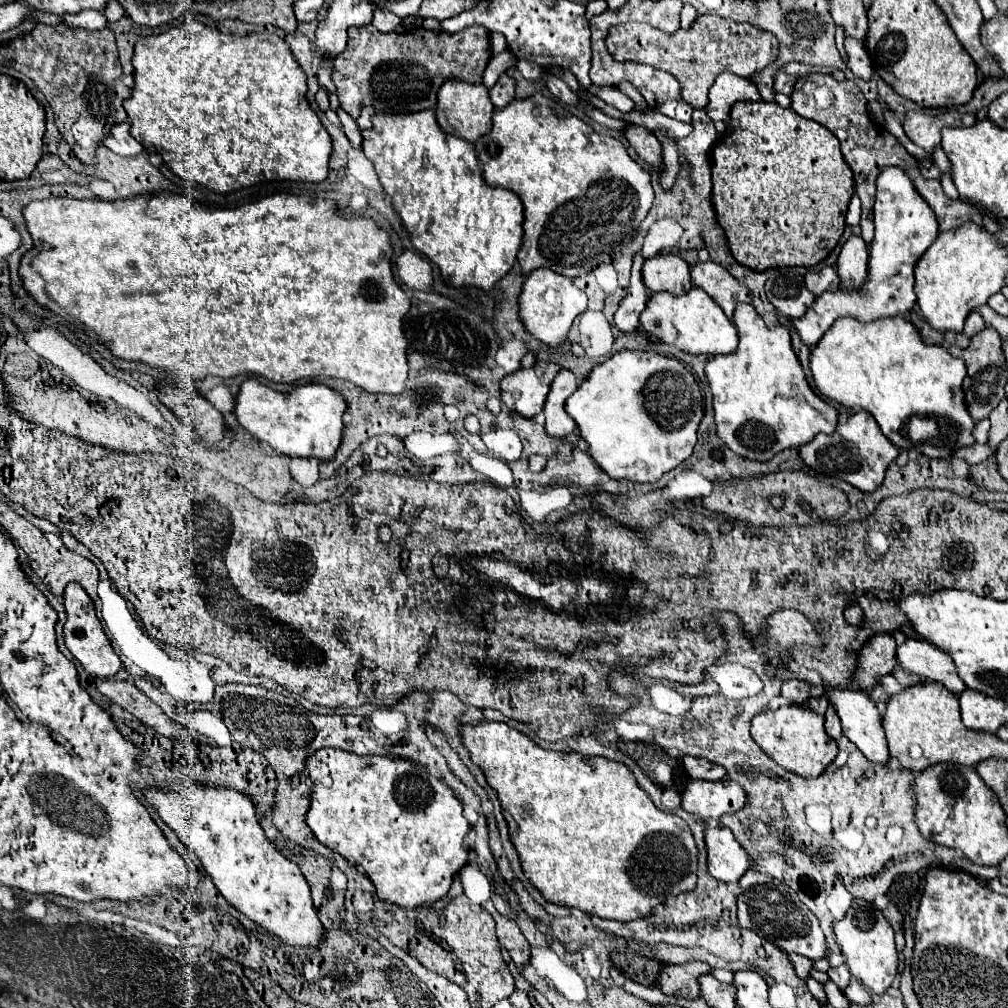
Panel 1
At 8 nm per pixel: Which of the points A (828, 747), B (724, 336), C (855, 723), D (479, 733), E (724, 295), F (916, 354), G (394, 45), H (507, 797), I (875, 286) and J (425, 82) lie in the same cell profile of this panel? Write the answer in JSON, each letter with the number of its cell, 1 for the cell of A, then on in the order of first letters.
{"A":1,"B":2,"C":3,"D":4,"E":5,"F":6,"G":7,"H":4,"I":8,"J":7}

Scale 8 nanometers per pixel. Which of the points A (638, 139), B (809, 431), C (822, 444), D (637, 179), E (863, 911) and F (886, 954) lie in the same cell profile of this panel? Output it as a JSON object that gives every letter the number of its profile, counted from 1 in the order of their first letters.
{"A":1,"B":2,"C":3,"D":4,"E":5,"F":5}

